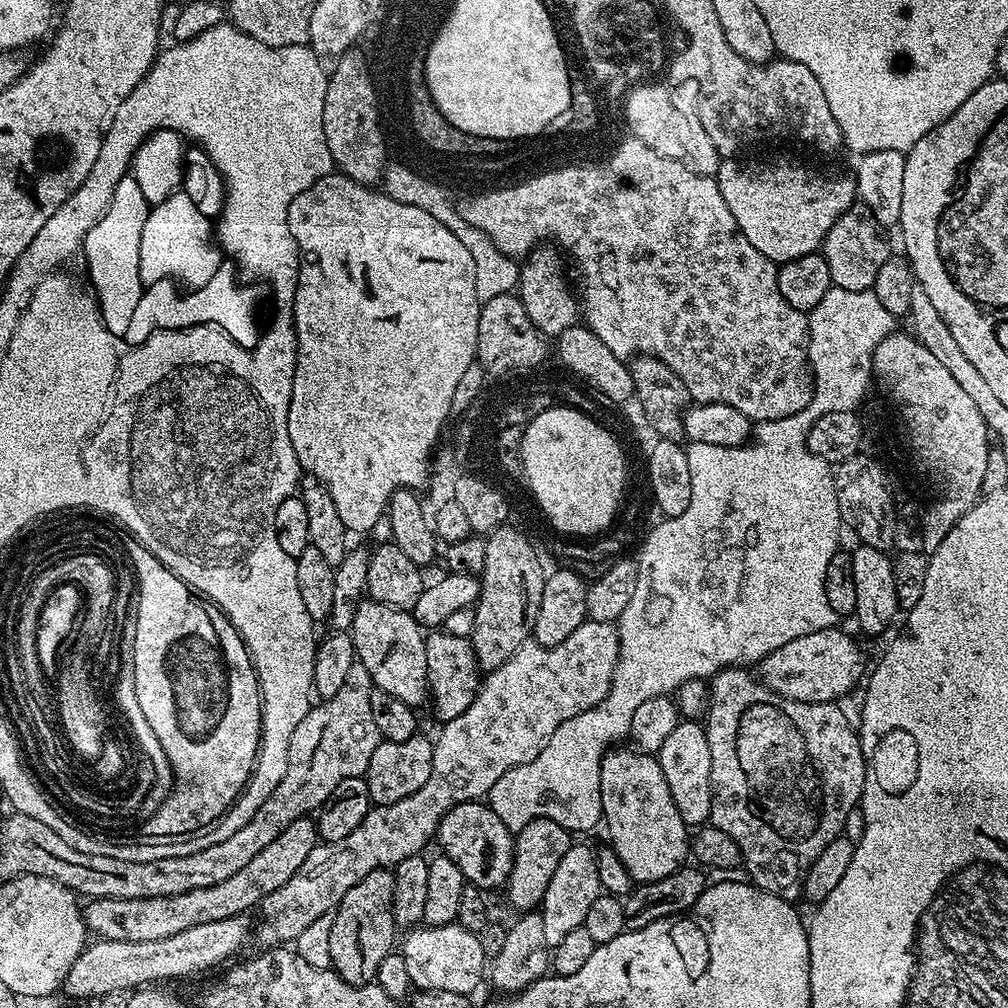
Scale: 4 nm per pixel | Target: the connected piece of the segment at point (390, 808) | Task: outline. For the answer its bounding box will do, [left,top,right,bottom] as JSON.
[254,619,620,950]

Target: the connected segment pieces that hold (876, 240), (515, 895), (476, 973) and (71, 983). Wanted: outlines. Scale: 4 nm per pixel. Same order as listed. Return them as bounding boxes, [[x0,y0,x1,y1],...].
[[822,202,890,292],[506,816,574,914],[402,925,486,996],[62,915,250,1000]]

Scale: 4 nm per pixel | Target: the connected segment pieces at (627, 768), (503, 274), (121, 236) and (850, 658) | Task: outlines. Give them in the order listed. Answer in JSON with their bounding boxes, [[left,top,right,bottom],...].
[[600,747,690,885],[382,162,520,301],[82,178,146,332],[758,626,865,704]]

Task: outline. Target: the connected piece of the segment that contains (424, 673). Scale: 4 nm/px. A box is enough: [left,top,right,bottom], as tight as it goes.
[350,598,429,709]

